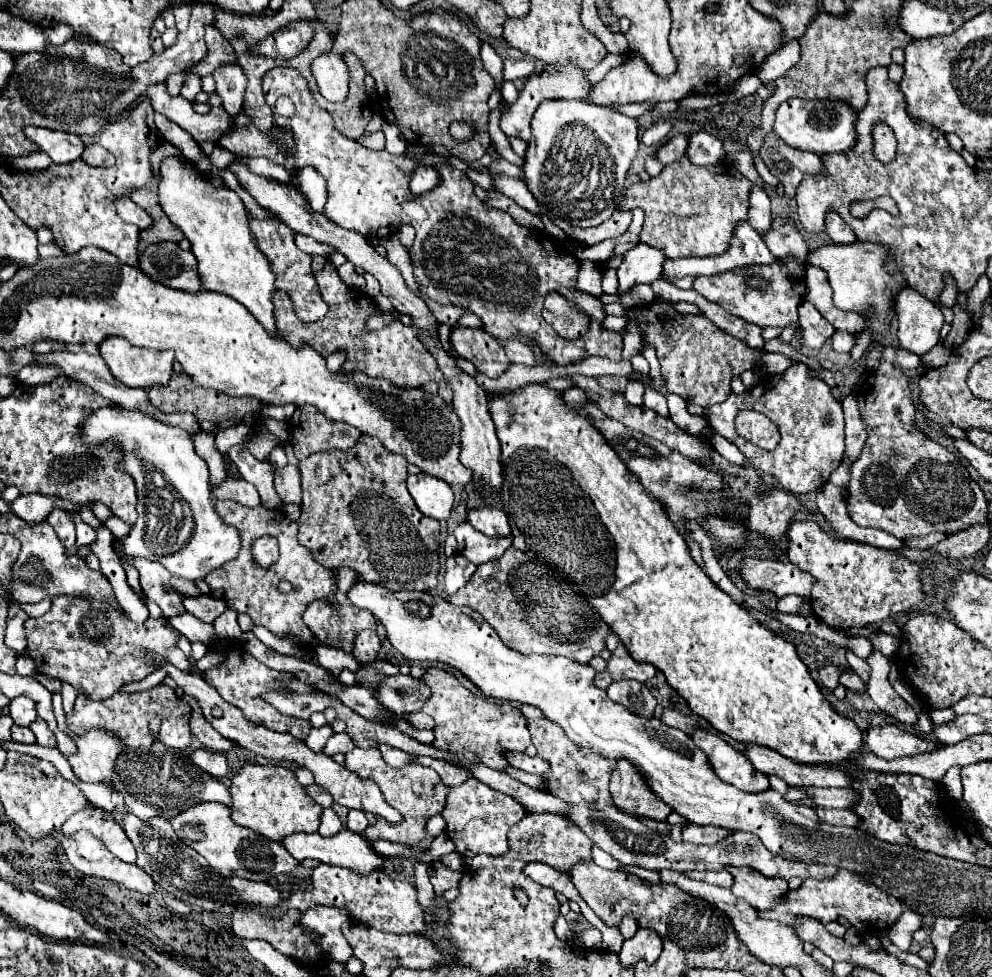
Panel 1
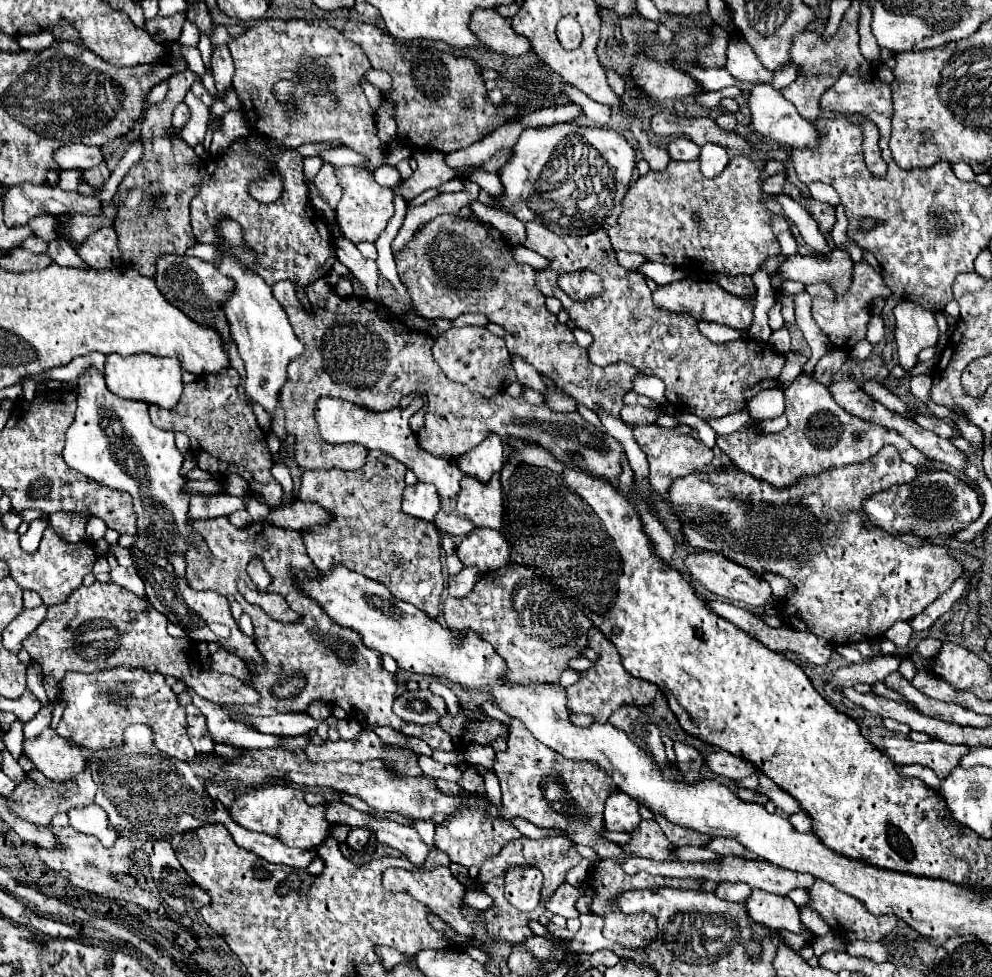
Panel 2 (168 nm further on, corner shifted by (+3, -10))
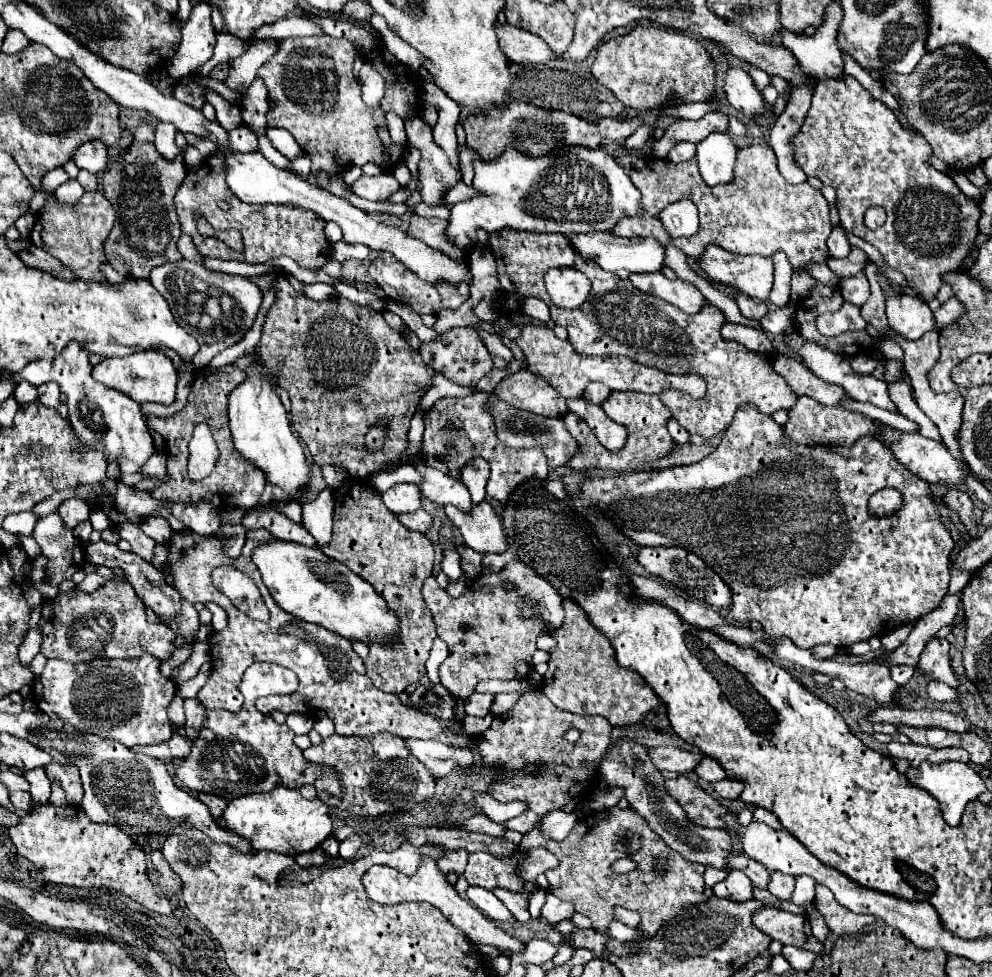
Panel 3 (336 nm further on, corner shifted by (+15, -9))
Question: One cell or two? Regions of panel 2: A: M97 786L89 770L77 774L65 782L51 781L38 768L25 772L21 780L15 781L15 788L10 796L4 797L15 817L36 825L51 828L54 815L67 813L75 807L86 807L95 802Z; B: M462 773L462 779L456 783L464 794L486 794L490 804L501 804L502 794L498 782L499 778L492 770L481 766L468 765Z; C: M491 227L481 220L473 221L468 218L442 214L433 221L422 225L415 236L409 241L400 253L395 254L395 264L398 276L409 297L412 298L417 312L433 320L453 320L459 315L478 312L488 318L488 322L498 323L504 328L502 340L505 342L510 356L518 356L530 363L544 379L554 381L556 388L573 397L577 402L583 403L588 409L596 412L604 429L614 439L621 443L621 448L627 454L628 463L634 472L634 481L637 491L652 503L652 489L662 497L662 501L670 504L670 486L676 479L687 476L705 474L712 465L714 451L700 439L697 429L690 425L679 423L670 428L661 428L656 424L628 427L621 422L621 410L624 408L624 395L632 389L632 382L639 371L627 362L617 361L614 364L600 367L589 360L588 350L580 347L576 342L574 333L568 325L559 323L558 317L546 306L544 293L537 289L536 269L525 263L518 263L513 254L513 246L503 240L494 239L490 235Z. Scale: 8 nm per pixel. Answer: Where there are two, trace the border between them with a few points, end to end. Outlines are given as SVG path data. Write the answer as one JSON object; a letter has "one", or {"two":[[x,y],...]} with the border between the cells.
{"A":"one","B":{"two":[[476,767],[476,770],[483,777],[484,793]]},"C":{"two":[[632,428],[632,436],[647,460],[648,479],[653,488]]}}

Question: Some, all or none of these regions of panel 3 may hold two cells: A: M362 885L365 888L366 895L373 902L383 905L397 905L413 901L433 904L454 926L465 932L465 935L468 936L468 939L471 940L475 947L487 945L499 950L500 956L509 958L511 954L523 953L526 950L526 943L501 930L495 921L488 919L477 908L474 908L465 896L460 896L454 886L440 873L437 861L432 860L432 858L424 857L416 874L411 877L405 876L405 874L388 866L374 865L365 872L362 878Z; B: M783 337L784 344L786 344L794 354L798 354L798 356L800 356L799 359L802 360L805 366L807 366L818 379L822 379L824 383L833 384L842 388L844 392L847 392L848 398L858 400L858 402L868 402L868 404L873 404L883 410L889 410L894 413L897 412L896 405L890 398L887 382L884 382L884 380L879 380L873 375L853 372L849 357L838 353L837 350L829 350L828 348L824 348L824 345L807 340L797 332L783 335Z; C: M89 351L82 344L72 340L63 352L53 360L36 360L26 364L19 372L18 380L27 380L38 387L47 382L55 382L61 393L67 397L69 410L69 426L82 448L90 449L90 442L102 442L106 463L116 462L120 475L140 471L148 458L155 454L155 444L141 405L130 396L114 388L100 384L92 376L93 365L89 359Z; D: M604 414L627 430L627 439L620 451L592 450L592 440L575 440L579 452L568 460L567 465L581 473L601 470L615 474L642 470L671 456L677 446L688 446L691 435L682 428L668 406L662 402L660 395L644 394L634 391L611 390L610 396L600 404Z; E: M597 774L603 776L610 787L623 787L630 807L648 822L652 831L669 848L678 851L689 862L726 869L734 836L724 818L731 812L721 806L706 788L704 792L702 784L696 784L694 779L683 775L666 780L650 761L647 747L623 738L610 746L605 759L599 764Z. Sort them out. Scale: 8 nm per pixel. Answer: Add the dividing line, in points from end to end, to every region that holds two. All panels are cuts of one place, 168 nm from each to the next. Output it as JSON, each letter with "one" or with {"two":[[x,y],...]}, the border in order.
{"A":"one","B":"one","C":"one","D":{"two":[[673,417],[667,422],[666,428],[669,436],[677,445]]},"E":{"two":[[666,780],[664,790],[678,802],[691,823],[728,831]]}}

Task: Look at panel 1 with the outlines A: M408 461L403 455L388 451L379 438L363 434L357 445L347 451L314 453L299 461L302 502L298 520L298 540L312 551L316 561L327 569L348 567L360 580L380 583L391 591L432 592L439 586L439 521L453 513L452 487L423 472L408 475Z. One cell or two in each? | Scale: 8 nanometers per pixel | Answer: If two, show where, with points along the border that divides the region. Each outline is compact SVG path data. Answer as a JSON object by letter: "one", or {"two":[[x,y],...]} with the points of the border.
{"A":{"two":[[408,475],[405,481],[406,489],[414,505],[421,513],[438,521]]}}

